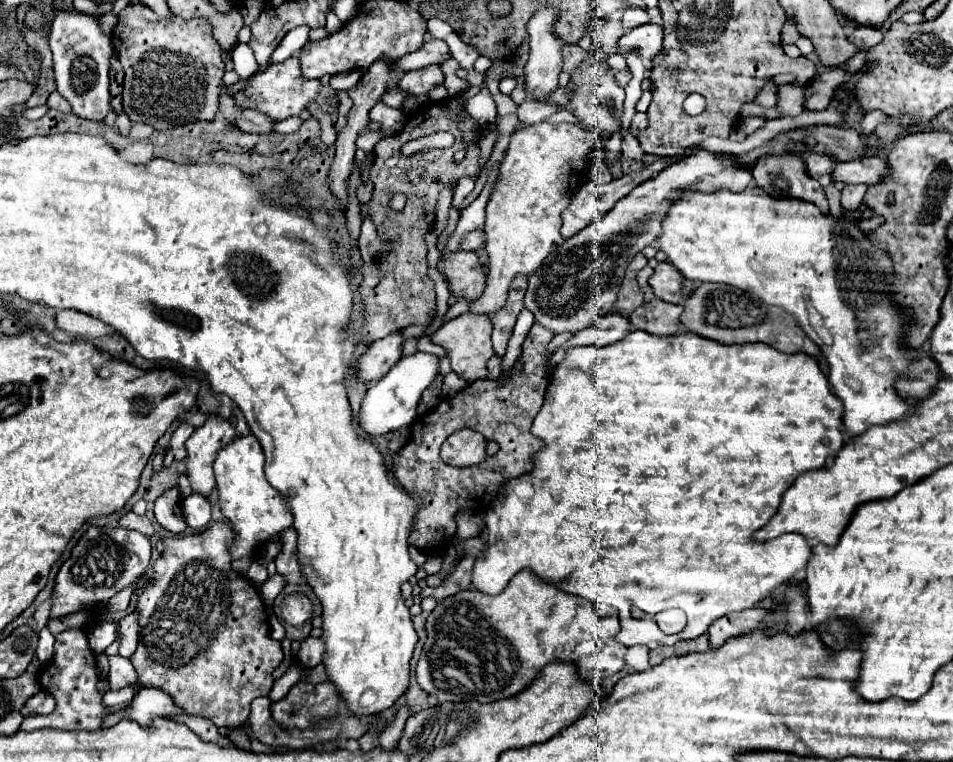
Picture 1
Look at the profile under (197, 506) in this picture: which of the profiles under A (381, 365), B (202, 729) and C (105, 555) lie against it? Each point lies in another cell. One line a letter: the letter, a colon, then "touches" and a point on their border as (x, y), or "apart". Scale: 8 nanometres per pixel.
A: apart
B: apart
C: apart

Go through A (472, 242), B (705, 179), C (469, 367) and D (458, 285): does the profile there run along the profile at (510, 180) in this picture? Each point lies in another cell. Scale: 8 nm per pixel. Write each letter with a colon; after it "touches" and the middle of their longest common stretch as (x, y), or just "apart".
A: touches (484, 240)
B: touches (545, 257)
C: touches (480, 313)
D: touches (484, 282)

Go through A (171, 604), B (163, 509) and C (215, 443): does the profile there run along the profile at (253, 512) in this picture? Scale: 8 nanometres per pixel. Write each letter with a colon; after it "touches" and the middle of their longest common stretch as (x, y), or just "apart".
A: touches (234, 538)
B: apart
C: touches (215, 459)

